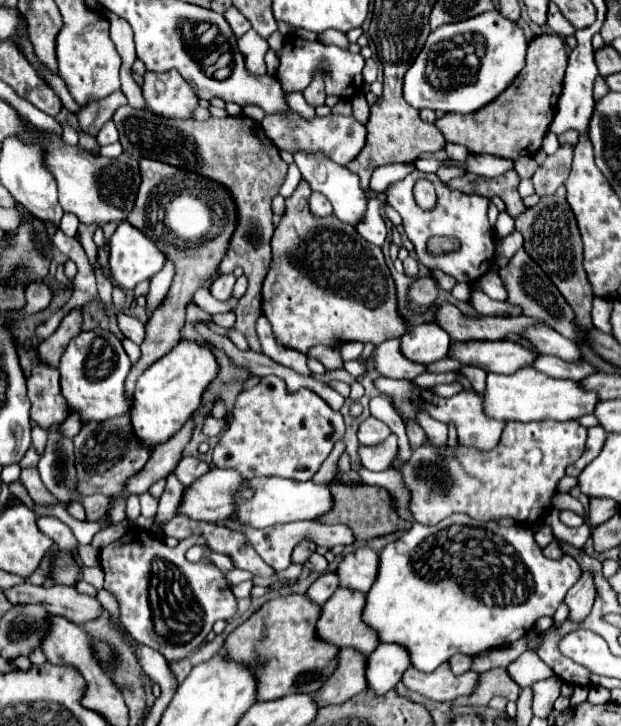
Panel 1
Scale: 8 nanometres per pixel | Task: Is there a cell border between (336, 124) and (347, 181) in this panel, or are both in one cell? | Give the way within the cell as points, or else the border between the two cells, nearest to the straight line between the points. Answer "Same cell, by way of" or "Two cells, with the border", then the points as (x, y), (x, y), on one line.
Two cells, with the border (294, 156), (298, 152), (307, 155), (322, 153), (325, 154), (327, 159), (333, 160), (337, 165), (347, 166)

